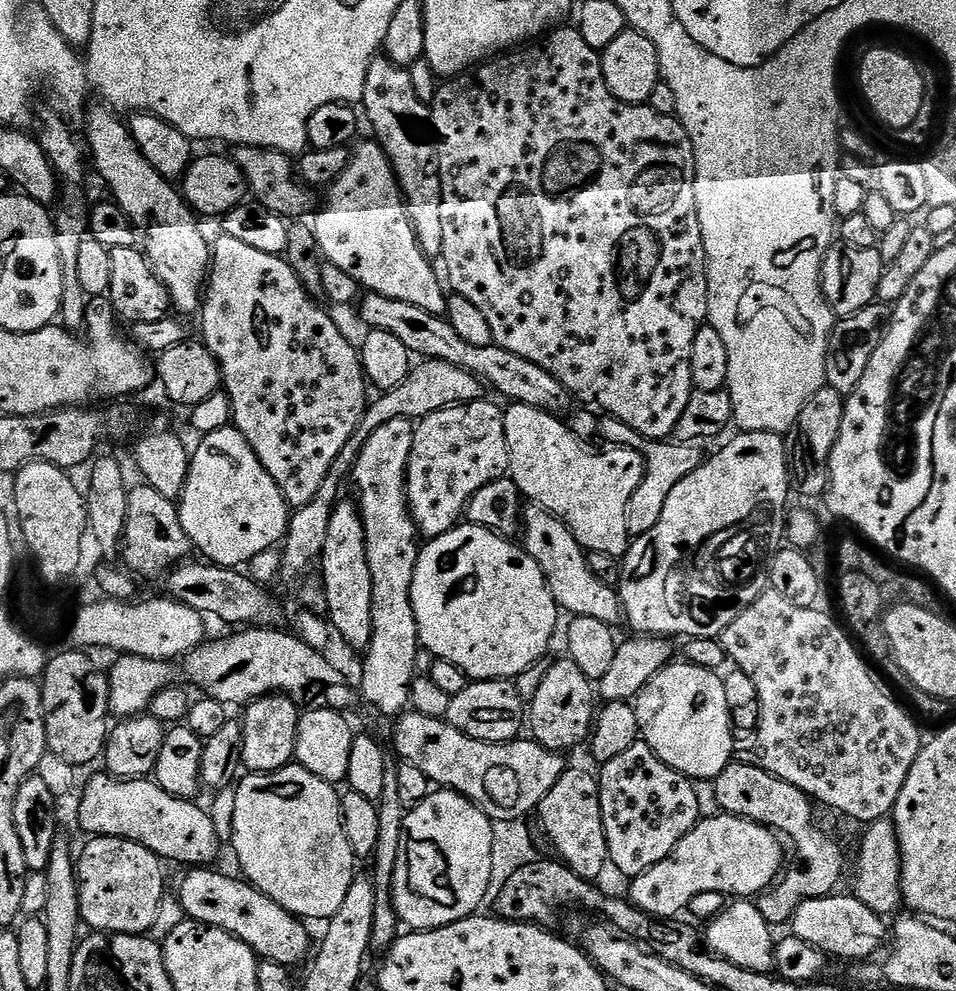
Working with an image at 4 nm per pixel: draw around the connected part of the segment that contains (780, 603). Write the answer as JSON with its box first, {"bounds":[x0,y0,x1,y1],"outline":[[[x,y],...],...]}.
{"bounds":[718,590,922,826],"outline":[[[774,590],[767,591],[762,593],[756,601],[753,599],[748,608],[742,610],[742,614],[738,614],[738,618],[734,618],[734,622],[730,622],[730,626],[726,626],[724,633],[718,637],[718,644],[728,651],[729,658],[740,667],[741,674],[752,683],[752,688],[756,691],[755,767],[772,776],[782,778],[782,782],[790,782],[790,786],[798,786],[798,790],[811,796],[817,805],[825,804],[826,807],[833,808],[834,811],[841,812],[842,815],[849,816],[852,820],[857,820],[860,826],[867,826],[875,820],[891,817],[892,808],[898,802],[898,794],[902,794],[902,786],[906,786],[910,766],[914,766],[922,747],[920,728],[912,721],[913,713],[907,707],[904,709],[894,697],[884,693],[883,686],[876,681],[875,674],[868,669],[869,661],[862,655],[861,649],[854,643],[853,637],[842,627],[839,619],[836,621],[834,617],[819,612],[819,607],[816,606],[811,608],[794,606],[794,602],[788,597],[778,594]]]}

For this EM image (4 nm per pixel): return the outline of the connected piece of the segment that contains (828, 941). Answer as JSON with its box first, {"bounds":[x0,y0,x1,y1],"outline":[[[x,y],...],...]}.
{"bounds":[791,895,890,961],"outline":[[[840,895],[810,896],[804,899],[792,915],[791,935],[802,938],[802,942],[810,942],[810,946],[822,950],[829,958],[837,956],[840,960],[871,961],[875,957],[872,955],[885,947],[890,936],[889,925],[885,917],[870,910],[870,906],[866,906],[856,895]]]}

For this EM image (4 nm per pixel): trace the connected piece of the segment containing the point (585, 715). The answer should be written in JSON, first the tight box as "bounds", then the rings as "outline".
{"bounds":[530,658,594,753],"outline":[[[561,658],[548,669],[546,678],[542,678],[542,686],[538,686],[538,694],[530,702],[530,724],[532,720],[531,739],[543,748],[552,752],[567,753],[567,748],[576,748],[589,739],[594,727],[594,708],[592,712],[592,696],[594,700],[593,681],[578,670],[574,661]]]}

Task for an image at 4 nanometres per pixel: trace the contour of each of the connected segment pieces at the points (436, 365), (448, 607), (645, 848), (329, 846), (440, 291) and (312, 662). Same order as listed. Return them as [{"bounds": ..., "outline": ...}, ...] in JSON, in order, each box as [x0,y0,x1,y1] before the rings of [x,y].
[{"bounds":[278,359,486,588],"outline":[[[421,359],[408,373],[406,382],[402,386],[394,386],[394,390],[380,392],[377,400],[374,399],[367,405],[364,416],[357,423],[357,428],[350,434],[349,440],[338,456],[334,458],[333,464],[322,478],[322,486],[318,486],[318,494],[309,504],[301,504],[288,517],[288,534],[282,541],[280,552],[280,575],[278,584],[284,588],[292,588],[295,584],[305,583],[304,575],[313,571],[314,565],[319,561],[320,555],[324,553],[326,546],[326,534],[330,527],[332,510],[341,499],[340,491],[344,483],[349,483],[354,469],[360,463],[360,452],[366,446],[366,442],[374,434],[374,430],[382,430],[386,422],[391,420],[410,420],[419,422],[424,417],[434,414],[443,408],[452,408],[456,404],[468,404],[472,400],[481,399],[485,395],[486,388],[479,377],[466,371],[464,368],[454,366],[450,362],[441,360]]]},{"bounds":[412,522,562,682],"outline":[[[464,522],[451,528],[446,534],[428,540],[421,547],[420,557],[416,563],[414,582],[412,583],[412,605],[414,606],[414,618],[418,626],[423,651],[432,653],[437,660],[454,662],[454,666],[458,666],[458,670],[465,672],[469,681],[472,682],[477,680],[512,680],[521,676],[537,660],[545,659],[546,653],[544,651],[551,646],[552,635],[556,632],[556,619],[562,616],[561,609],[556,607],[554,598],[550,594],[548,583],[538,566],[538,562],[534,562],[534,558],[530,558],[530,554],[524,551],[519,543],[512,543],[516,542],[513,542],[509,537],[501,536],[498,532],[491,532],[488,528]]]},{"bounds":[599,742,702,878],"outline":[[[637,742],[630,746],[630,750],[618,754],[618,758],[610,758],[610,762],[606,762],[599,771],[602,826],[606,830],[608,858],[611,867],[616,867],[625,878],[642,874],[650,870],[650,866],[658,866],[658,862],[662,862],[662,858],[666,858],[702,819],[698,797],[694,795],[695,783],[678,770],[666,766],[666,762],[662,762],[662,758],[658,758],[646,743]]]},{"bounds":[230,762,358,922],"outline":[[[295,762],[277,772],[258,772],[245,777],[234,788],[237,798],[230,841],[230,847],[236,851],[236,860],[245,872],[241,873],[253,888],[278,902],[278,906],[294,913],[299,919],[305,922],[328,921],[334,914],[338,914],[346,893],[358,875],[358,857],[354,850],[350,850],[344,819],[340,813],[341,793]]]},{"bounds":[314,138,449,316],"outline":[[[368,138],[365,144],[359,144],[351,149],[346,170],[342,170],[340,177],[327,189],[328,201],[324,209],[315,213],[314,229],[320,255],[327,263],[338,266],[338,270],[350,274],[361,289],[377,292],[386,298],[398,298],[398,302],[410,302],[410,306],[419,306],[421,310],[430,310],[430,314],[444,316],[448,310],[449,293],[441,277],[440,280],[436,277],[433,261],[420,248],[392,163],[375,139]]]},{"bounds":[183,626,352,710],"outline":[[[252,626],[247,630],[236,630],[233,636],[225,640],[212,640],[200,645],[189,652],[183,661],[188,676],[200,688],[205,688],[207,695],[213,700],[229,706],[247,706],[259,696],[280,694],[289,696],[297,706],[311,706],[313,708],[334,708],[348,710],[352,704],[352,688],[348,680],[324,657],[325,653],[318,648],[306,646],[306,642],[299,635],[288,632],[276,632],[272,626]]]}]

